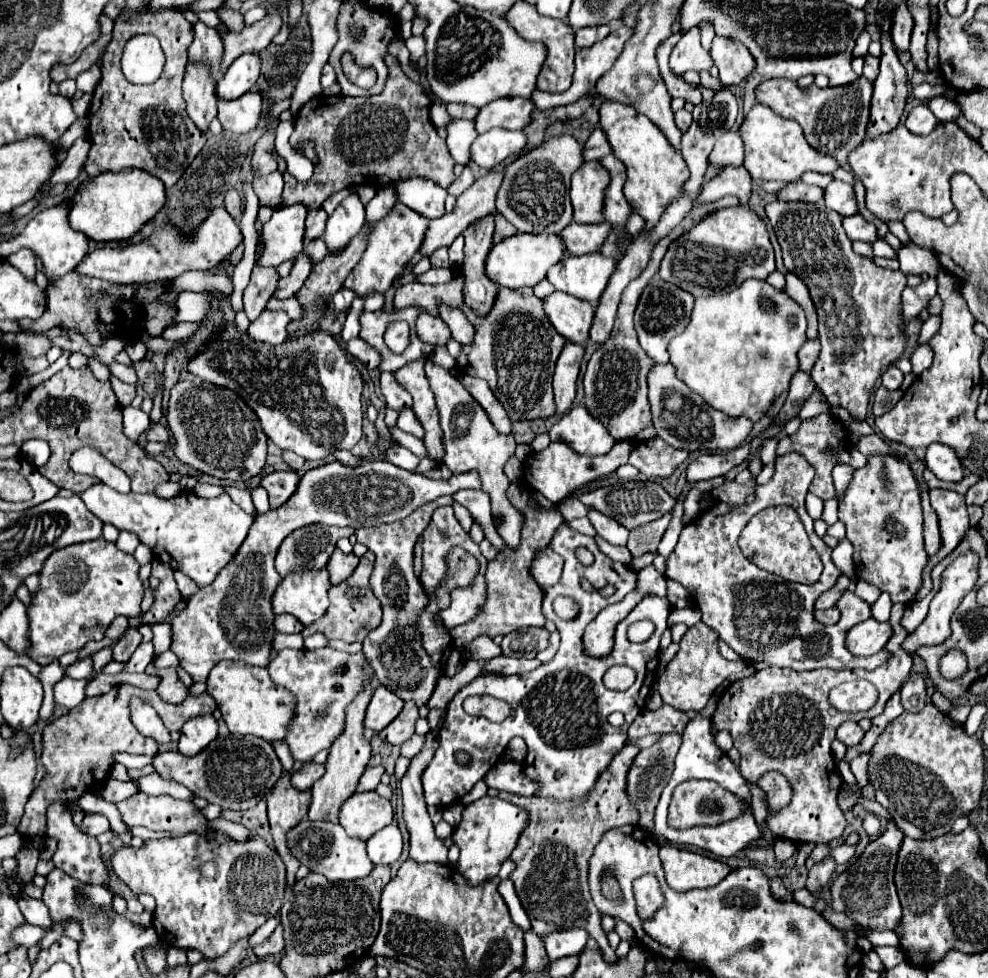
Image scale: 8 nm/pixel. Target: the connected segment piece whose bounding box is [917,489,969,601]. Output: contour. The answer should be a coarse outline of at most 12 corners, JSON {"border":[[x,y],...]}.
{"border":[[931,489],[941,549],[929,557],[917,601],[931,591],[931,569],[969,529],[963,495]]}

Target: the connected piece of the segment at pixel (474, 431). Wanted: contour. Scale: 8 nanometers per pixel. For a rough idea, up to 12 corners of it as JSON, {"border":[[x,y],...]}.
{"border":[[425,363],[451,473],[479,473],[497,533],[519,545],[503,465],[517,443],[449,371]]}

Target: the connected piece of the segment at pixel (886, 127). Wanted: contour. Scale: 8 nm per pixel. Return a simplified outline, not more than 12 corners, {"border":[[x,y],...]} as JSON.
{"border":[[883,23],[881,71],[873,83],[867,137],[899,125],[909,79]]}

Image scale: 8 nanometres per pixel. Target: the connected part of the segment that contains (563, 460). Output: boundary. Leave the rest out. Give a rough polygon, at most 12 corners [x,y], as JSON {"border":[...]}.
{"border":[[561,441],[525,461],[525,483],[553,505],[629,461],[633,443],[585,457]]}

